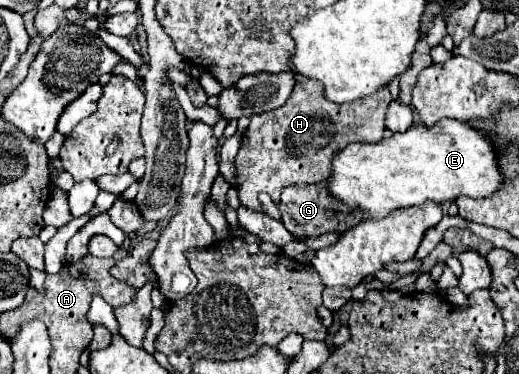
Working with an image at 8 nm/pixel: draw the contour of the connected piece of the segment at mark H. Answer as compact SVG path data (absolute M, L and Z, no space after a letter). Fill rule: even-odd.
M300 78L288 102L276 110L252 114L250 126L242 136L242 146L234 160L236 190L240 204L252 212L264 212L258 200L260 190L280 204L280 188L288 185L316 184L332 178L332 160L352 142L376 144L382 140L384 114L392 96L380 88L380 96L364 96L354 102L336 104L324 96L324 86L314 78Z

